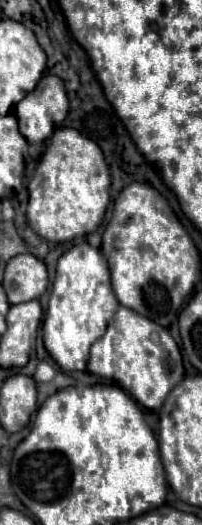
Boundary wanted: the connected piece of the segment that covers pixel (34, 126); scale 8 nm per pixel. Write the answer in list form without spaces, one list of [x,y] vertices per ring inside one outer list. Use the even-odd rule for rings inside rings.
[[[44,75],[38,87],[16,105],[16,119],[30,143],[42,143],[68,115],[64,83],[56,75]]]

